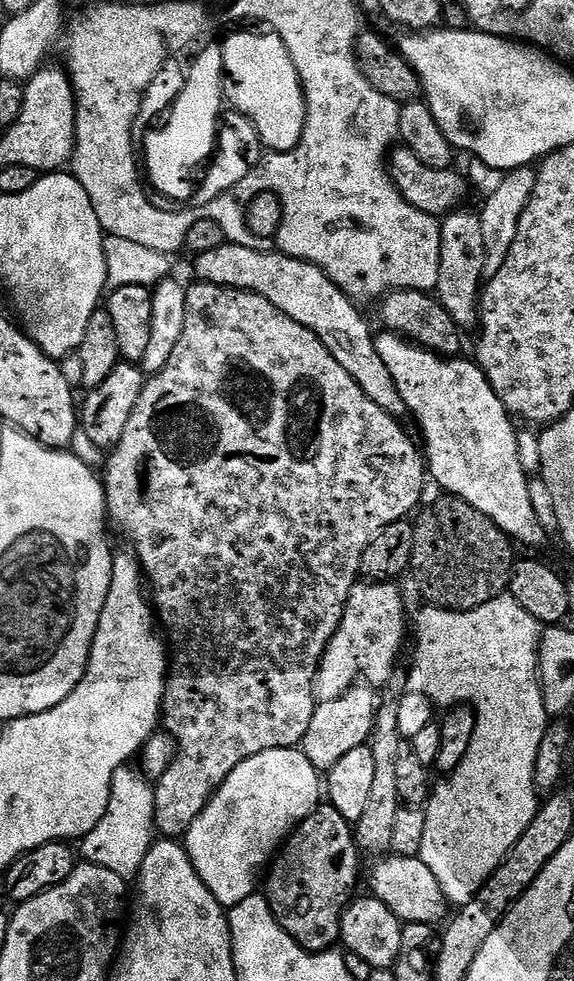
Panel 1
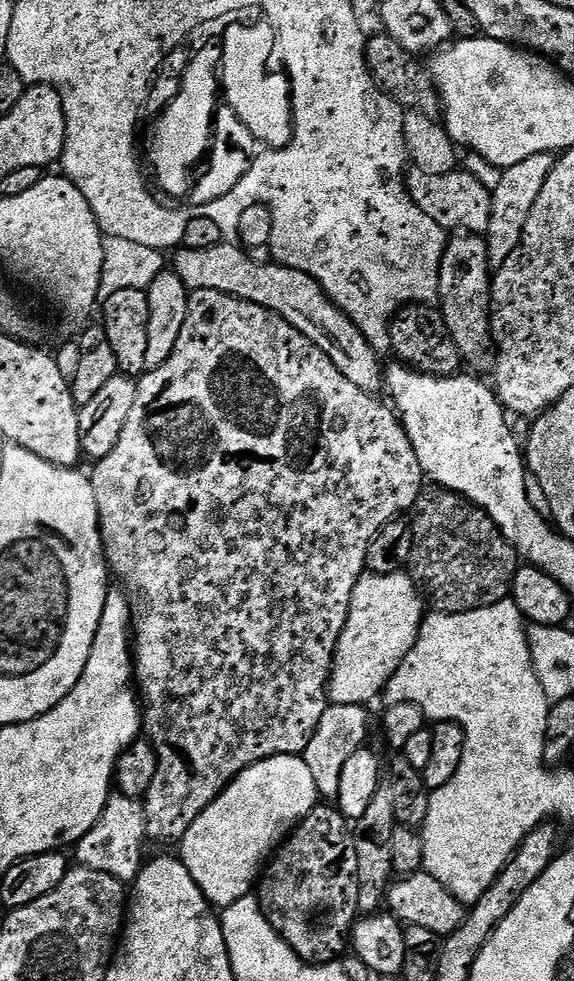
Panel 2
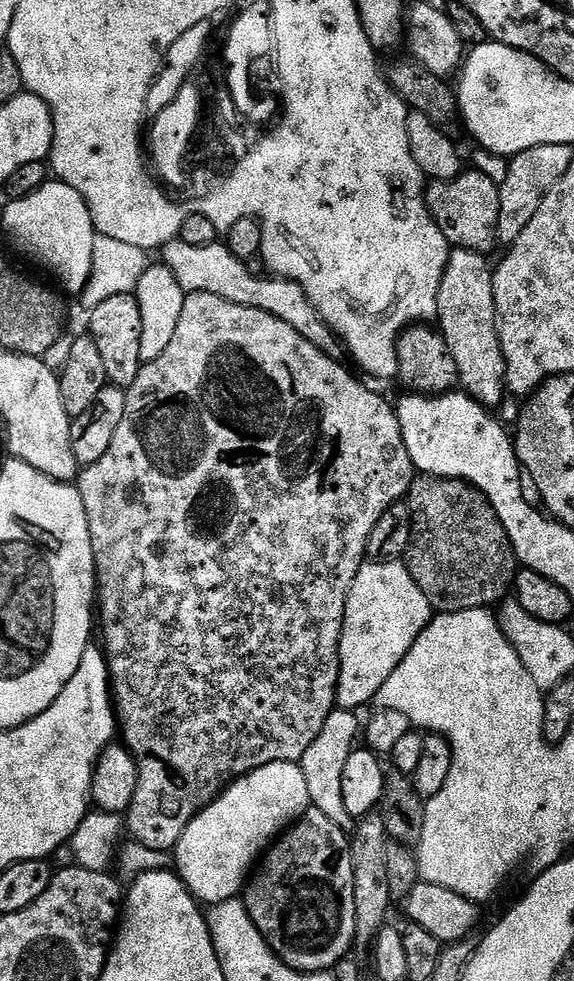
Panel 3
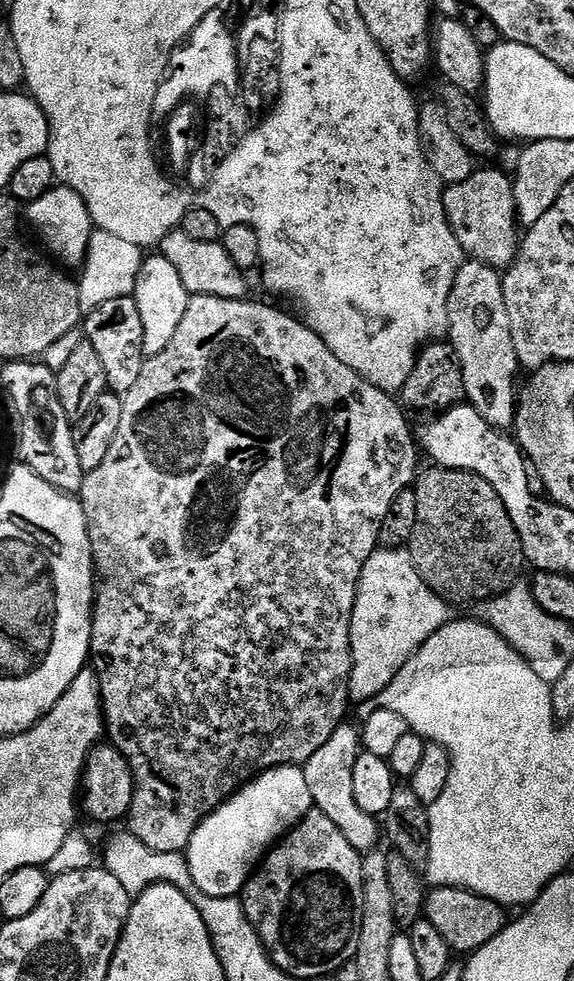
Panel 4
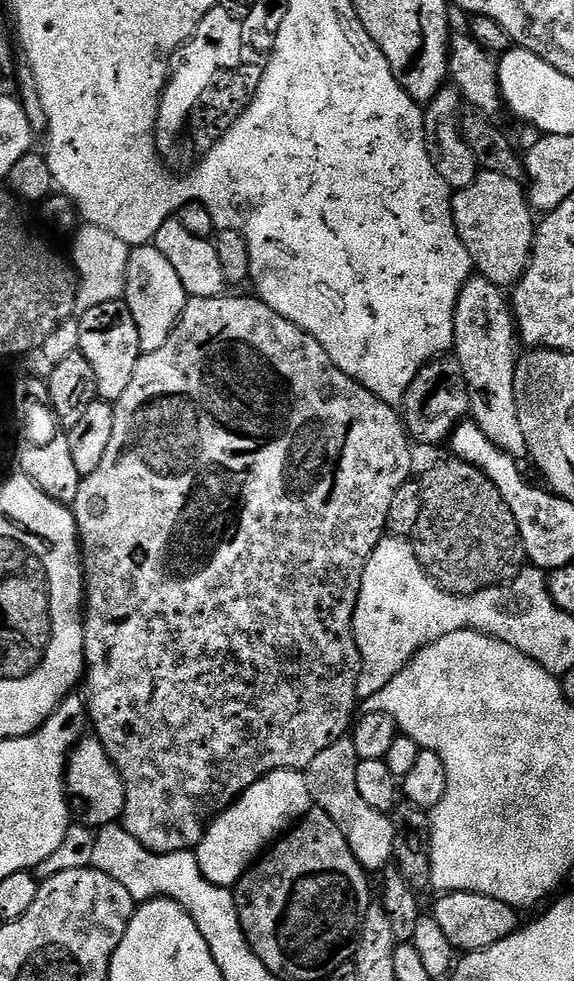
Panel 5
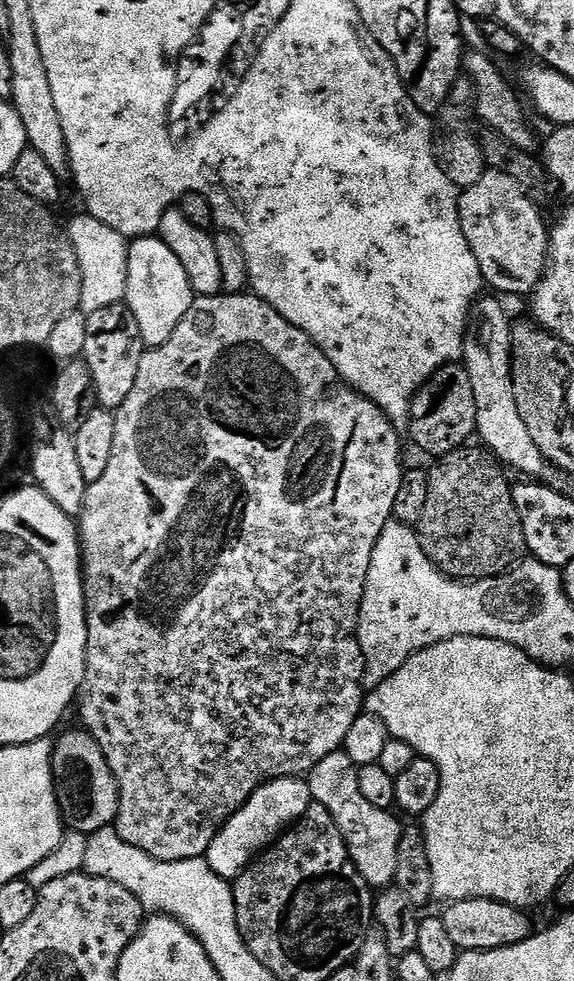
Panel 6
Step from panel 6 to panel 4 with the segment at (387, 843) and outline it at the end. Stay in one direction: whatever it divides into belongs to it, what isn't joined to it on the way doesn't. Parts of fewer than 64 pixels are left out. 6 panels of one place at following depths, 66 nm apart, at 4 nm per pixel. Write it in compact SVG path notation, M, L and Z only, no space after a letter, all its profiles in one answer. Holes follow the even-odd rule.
M345 722L338 730L334 730L334 734L330 734L330 742L326 742L326 746L322 746L322 750L318 750L318 754L314 754L314 758L303 765L303 769L306 786L310 786L313 805L319 812L326 814L326 818L330 818L330 822L334 822L334 826L338 826L342 834L346 834L346 842L350 842L354 850L368 854L373 851L371 848L379 842L380 836L382 840L382 828L379 823L376 825L377 817L364 813L354 798L352 771L361 753L360 728L351 722Z

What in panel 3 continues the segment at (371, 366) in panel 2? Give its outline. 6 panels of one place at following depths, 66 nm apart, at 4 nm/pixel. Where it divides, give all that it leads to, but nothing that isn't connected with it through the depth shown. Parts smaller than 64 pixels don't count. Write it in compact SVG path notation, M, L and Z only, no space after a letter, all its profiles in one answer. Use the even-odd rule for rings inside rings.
M177 238L164 245L162 255L164 255L162 257L163 263L178 278L182 287L184 287L185 293L205 292L206 294L218 294L220 298L226 298L235 304L250 306L274 314L279 320L285 320L292 328L303 333L309 331L308 327L311 324L316 324L319 320L320 322L322 320L321 313L318 311L313 298L309 296L308 289L303 284L297 280L288 280L275 274L259 276L258 273L251 272L248 269L249 265L241 260L239 256L236 256L227 243L217 242L210 246L190 246L190 242Z

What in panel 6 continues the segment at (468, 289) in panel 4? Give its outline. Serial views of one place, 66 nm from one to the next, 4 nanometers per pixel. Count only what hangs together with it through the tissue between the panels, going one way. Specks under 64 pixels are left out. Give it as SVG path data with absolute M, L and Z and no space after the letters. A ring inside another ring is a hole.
M481 295L472 306L472 313L468 316L468 329L464 332L464 369L470 374L470 383L474 389L474 402L478 406L478 422L476 423L476 436L482 441L483 447L503 462L509 469L517 468L521 477L535 478L549 486L555 485L558 477L557 469L549 464L548 459L540 453L538 446L534 446L534 438L530 438L530 430L526 430L526 422L522 422L522 414L518 414L518 406L514 398L512 385L512 326L513 321L508 320L508 312L495 300L495 295Z

